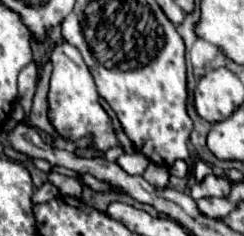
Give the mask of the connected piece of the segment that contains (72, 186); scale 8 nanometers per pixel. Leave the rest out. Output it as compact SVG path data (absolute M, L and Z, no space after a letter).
M50 173L50 181L60 189L62 195L70 195L70 197L76 197L76 199L82 195L80 181L76 181L72 177L64 177L64 175L58 175L58 173Z

